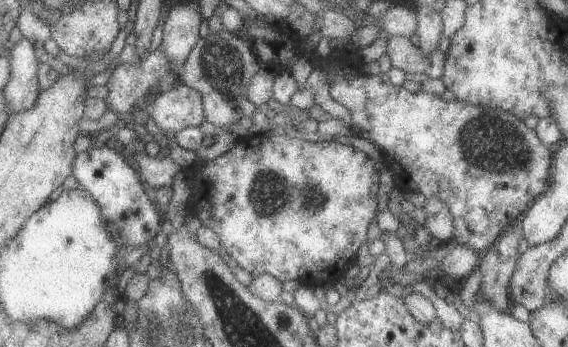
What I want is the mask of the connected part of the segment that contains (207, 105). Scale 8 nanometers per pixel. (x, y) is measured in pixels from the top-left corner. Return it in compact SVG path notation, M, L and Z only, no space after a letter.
M223 29L220 32L210 31L208 35L199 38L195 42L174 79L183 82L199 93L204 109L204 119L211 125L221 128L223 125L229 126L237 123L241 117L254 115L253 111L255 111L256 107L249 101L246 89L251 77L260 70L260 66L261 63L258 61L258 57L251 53L247 43Z

